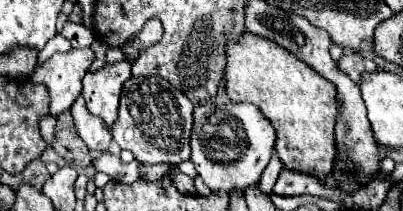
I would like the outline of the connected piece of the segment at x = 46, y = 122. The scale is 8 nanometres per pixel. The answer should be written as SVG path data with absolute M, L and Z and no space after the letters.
M44 115L44 117L40 119L40 133L42 133L42 139L44 139L48 145L52 145L52 141L54 141L54 127L56 127L56 117Z

